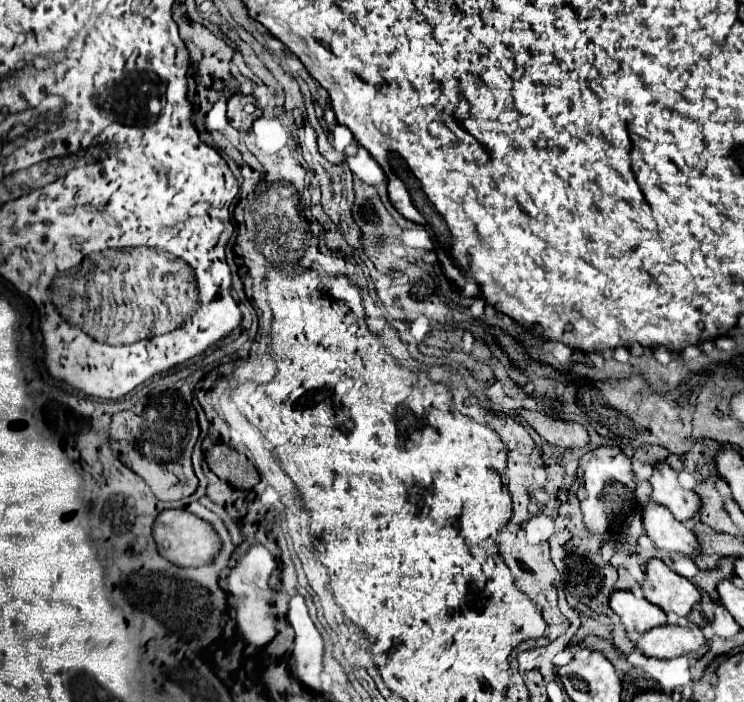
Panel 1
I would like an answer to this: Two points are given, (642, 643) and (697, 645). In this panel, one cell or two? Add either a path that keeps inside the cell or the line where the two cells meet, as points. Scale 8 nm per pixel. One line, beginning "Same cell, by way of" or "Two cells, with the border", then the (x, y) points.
Same cell, by way of (670, 643)

